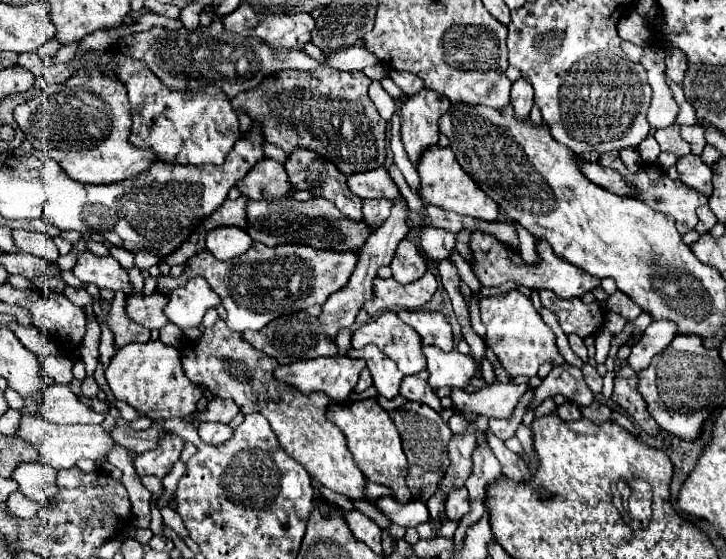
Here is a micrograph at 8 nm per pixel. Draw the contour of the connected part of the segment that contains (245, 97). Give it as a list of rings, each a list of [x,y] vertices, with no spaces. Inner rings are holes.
[[[316,67],[316,71],[278,71],[278,75],[272,75],[264,79],[262,85],[258,85],[252,91],[244,91],[236,97],[232,97],[234,109],[240,105],[250,113],[252,119],[258,119],[262,123],[262,131],[268,143],[274,143],[282,147],[286,153],[296,151],[296,147],[308,147],[310,151],[316,151],[324,159],[332,159],[336,167],[344,175],[352,173],[364,173],[372,171],[380,165],[384,165],[386,159],[386,147],[384,147],[384,119],[378,115],[374,103],[368,97],[370,79],[362,71],[336,71],[330,67]]]

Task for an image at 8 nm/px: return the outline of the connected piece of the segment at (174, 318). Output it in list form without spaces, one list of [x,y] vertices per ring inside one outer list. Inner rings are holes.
[[[194,277],[170,293],[170,303],[164,307],[164,313],[174,325],[188,329],[200,327],[206,311],[216,305],[220,305],[220,297],[208,287],[206,279]]]

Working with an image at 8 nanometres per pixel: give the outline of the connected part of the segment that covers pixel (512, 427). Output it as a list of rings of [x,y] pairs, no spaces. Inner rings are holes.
[[[530,389],[530,391],[526,391],[526,393],[520,397],[520,403],[516,405],[514,413],[512,413],[508,419],[492,419],[492,421],[490,421],[488,431],[496,433],[502,441],[506,441],[506,439],[514,437],[514,433],[516,433],[516,429],[518,429],[518,425],[522,423],[524,411],[528,411],[528,403],[532,401],[532,395],[534,395],[534,391],[532,391],[532,389]]]

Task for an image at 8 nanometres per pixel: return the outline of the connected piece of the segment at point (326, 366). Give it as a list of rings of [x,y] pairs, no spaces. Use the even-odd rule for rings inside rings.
[[[342,355],[316,357],[316,359],[308,359],[304,363],[290,363],[288,367],[278,367],[274,371],[274,379],[288,383],[288,385],[296,387],[302,393],[320,391],[320,393],[326,393],[332,401],[344,403],[350,397],[350,393],[354,391],[358,375],[364,367],[366,367],[364,359],[350,359],[350,357],[342,357]]]

